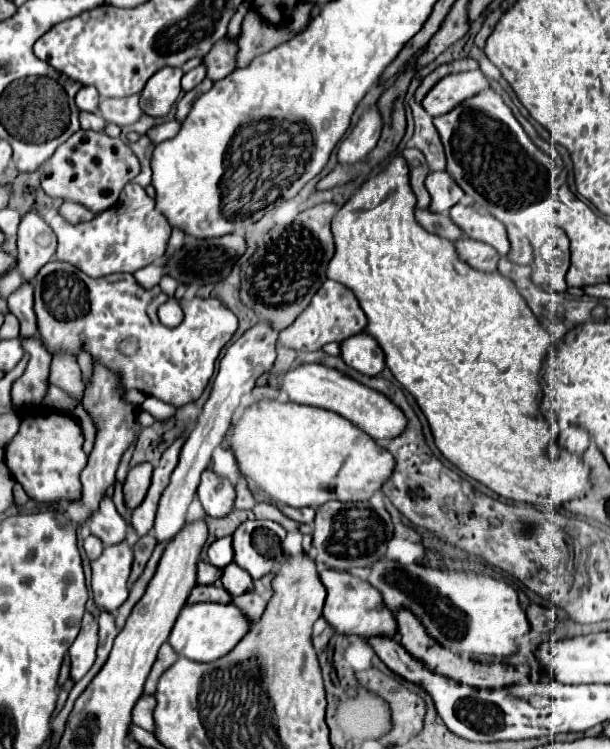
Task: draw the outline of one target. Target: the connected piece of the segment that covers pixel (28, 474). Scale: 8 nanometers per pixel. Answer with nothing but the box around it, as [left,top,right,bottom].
[4,411,88,503]

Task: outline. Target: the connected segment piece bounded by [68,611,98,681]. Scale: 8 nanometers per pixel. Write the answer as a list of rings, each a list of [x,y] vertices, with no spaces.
[[[86,611],[84,619],[82,619],[82,631],[68,651],[72,657],[72,679],[76,679],[76,681],[88,673],[88,669],[92,667],[92,663],[96,659],[96,647],[98,647],[96,631],[98,631],[96,619],[92,613]]]

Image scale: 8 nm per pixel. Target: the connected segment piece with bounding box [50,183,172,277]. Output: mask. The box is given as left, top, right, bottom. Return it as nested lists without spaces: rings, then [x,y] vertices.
[[[128,183],[114,207],[108,211],[96,215],[88,223],[64,223],[60,215],[56,215],[50,221],[52,231],[58,237],[58,249],[56,259],[72,263],[80,271],[84,271],[90,277],[104,277],[110,273],[134,273],[156,259],[160,259],[166,253],[168,239],[172,233],[172,227],[154,209],[154,199],[146,195],[146,191],[136,185]]]

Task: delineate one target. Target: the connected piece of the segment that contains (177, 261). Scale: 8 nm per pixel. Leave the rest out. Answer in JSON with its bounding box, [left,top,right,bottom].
[164,233,246,285]

